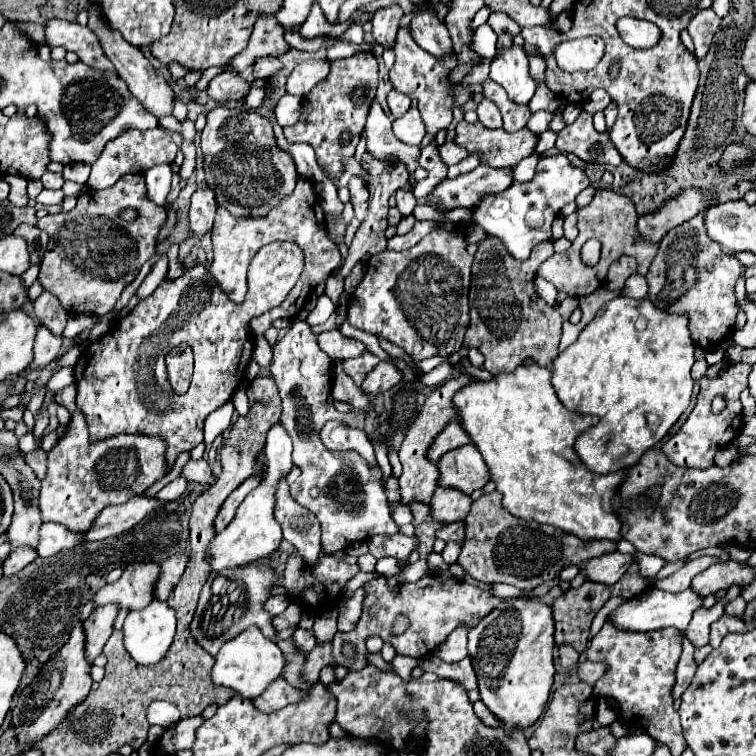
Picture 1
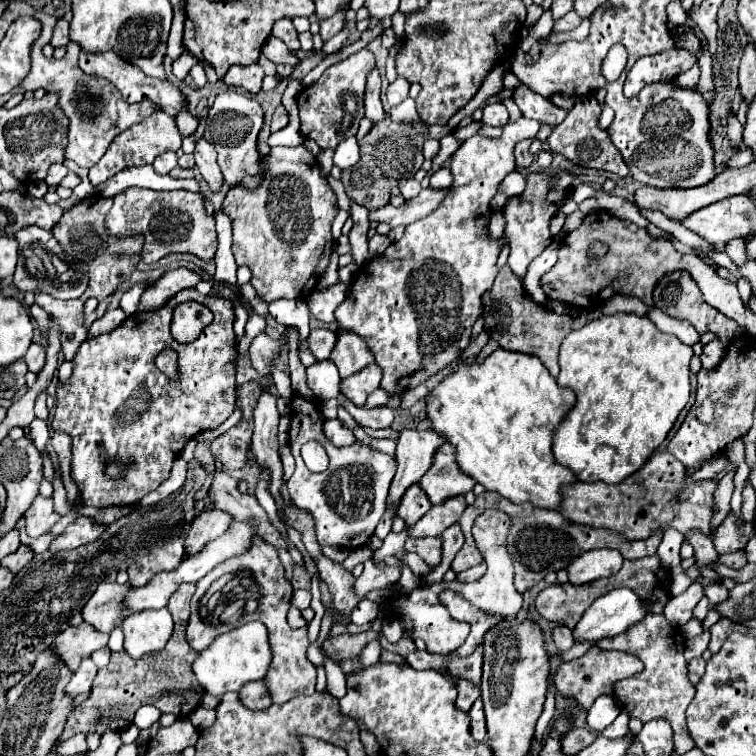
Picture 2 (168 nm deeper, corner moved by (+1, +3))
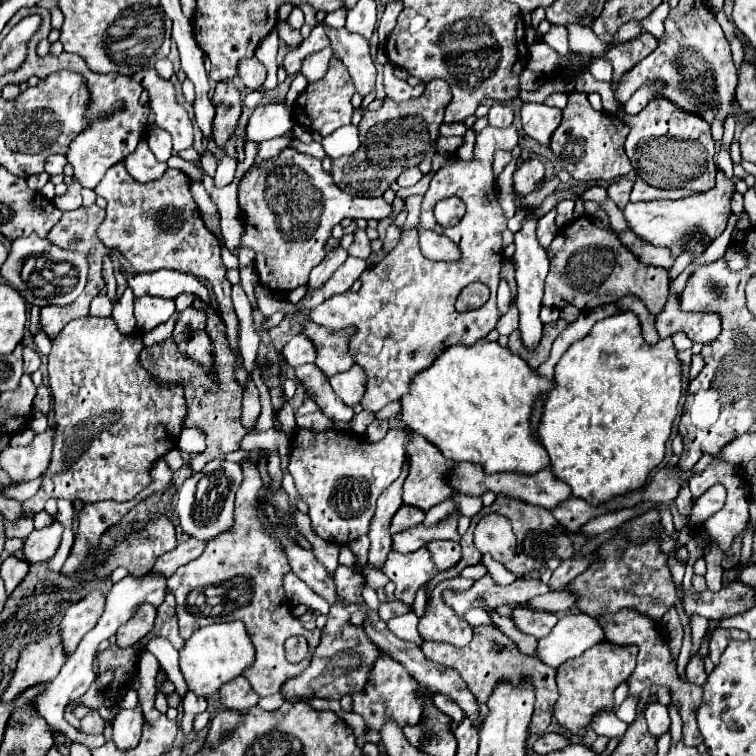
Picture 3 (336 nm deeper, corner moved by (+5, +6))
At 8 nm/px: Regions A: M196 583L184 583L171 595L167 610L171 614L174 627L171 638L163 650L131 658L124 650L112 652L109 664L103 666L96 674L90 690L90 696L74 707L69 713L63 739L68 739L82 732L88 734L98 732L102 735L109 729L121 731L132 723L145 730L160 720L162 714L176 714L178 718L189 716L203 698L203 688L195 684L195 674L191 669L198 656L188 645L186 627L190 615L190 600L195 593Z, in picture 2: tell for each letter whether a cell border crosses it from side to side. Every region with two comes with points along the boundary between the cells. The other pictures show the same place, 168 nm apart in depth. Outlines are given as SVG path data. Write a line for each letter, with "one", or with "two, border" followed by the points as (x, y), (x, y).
A: two, border (162, 713), (154, 705), (144, 704), (136, 710), (132, 722)

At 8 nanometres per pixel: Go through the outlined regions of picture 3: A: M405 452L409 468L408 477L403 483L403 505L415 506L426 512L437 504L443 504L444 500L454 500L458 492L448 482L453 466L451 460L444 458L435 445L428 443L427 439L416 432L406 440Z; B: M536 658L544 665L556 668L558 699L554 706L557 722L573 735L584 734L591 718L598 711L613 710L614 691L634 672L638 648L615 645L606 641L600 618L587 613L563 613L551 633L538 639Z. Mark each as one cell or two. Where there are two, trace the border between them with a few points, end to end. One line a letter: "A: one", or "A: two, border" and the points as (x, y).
A: one
B: two, border (605, 640), (592, 645), (581, 654), (568, 658), (555, 667)

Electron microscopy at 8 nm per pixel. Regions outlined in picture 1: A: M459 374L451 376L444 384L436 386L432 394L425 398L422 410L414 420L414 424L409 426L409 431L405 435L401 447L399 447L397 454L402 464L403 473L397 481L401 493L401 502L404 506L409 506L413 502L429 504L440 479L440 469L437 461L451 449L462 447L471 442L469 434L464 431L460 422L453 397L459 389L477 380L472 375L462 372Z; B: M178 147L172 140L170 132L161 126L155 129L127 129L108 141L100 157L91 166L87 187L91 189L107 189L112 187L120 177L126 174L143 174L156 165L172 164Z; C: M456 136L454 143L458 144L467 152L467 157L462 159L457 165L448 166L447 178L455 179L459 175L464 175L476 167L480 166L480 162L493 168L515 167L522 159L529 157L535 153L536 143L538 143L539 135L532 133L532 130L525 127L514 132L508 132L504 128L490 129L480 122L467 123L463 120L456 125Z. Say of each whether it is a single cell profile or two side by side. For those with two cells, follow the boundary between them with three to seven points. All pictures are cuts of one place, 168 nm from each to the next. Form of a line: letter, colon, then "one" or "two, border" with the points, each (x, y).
A: two, border (457, 417), (435, 437), (427, 449), (428, 456), (436, 462)
B: one
C: one

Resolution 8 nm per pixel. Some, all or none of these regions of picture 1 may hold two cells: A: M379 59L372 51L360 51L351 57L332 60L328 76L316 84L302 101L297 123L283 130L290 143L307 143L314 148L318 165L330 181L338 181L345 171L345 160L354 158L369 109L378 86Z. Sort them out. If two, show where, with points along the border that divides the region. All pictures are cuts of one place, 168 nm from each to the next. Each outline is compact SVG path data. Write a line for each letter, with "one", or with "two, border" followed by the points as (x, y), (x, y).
A: one

